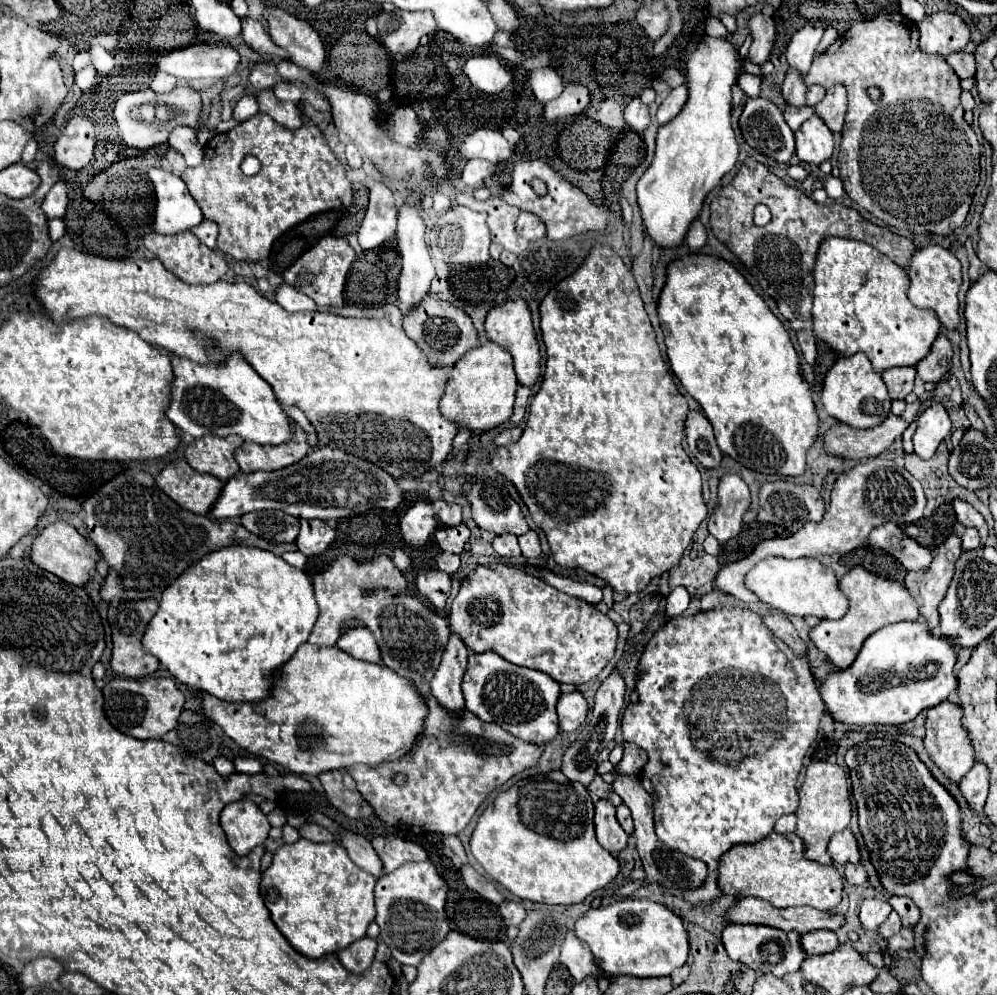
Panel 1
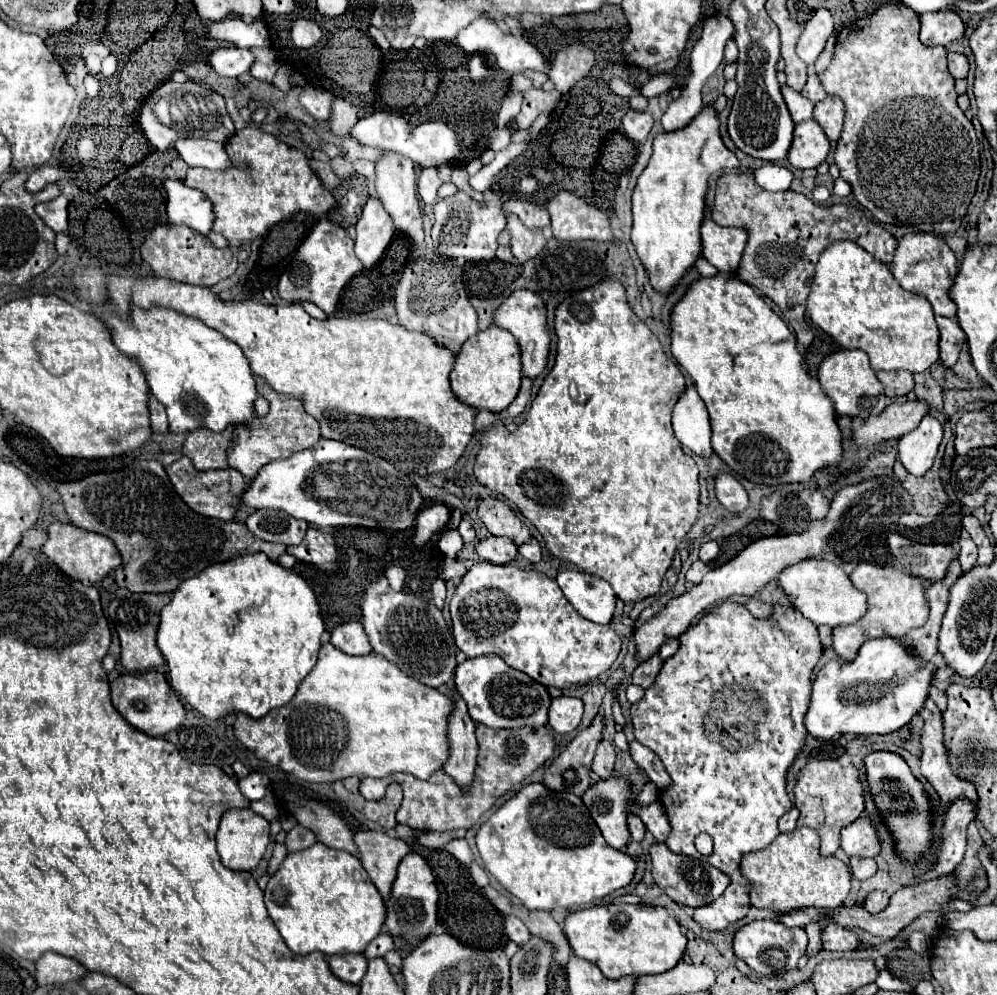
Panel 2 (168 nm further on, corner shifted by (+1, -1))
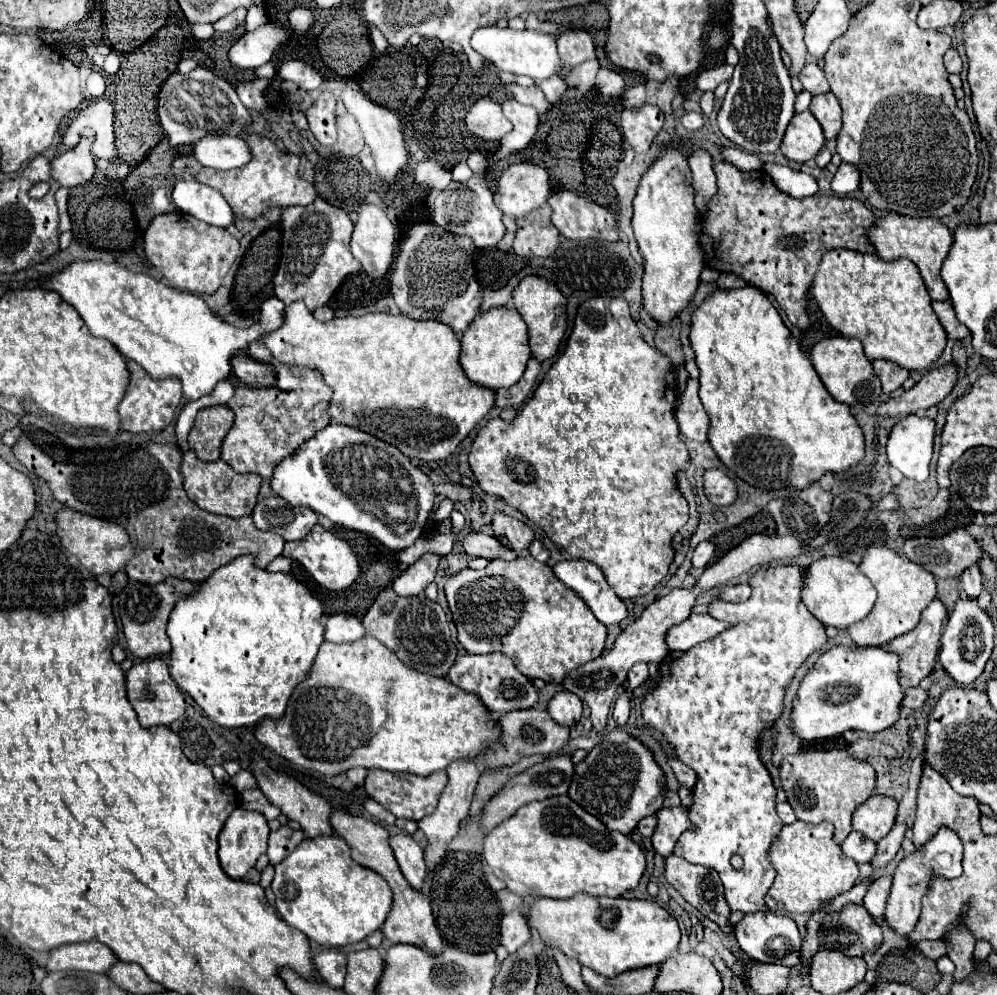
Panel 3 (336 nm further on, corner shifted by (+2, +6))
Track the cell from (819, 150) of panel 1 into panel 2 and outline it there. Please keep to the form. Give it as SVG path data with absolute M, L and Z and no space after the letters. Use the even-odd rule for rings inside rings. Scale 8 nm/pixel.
M814 119L802 121L794 129L792 147L788 151L788 163L796 169L818 167L826 159L828 149L830 143L822 127Z

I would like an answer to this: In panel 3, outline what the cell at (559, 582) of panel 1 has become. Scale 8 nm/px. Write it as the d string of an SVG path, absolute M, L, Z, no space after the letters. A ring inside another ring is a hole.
M563 560L553 566L559 582L571 588L605 626L619 624L627 618L625 604L607 584L601 568L587 560Z

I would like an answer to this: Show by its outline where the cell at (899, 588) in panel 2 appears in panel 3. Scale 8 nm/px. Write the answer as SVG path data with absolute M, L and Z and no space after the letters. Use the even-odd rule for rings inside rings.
M887 546L867 548L859 568L863 574L869 576L879 596L869 616L865 616L861 622L855 622L851 624L851 628L847 628L847 634L857 646L885 646L889 640L913 630L919 624L921 612L929 606L931 600L937 598L935 576L929 574L919 564L913 564L909 558L899 556Z

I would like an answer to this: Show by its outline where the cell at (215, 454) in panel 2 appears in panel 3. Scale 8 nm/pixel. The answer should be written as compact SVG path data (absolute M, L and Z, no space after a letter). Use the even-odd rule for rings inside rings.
M221 406L201 408L189 434L189 448L203 460L215 462L221 458L221 442L233 426L233 412Z

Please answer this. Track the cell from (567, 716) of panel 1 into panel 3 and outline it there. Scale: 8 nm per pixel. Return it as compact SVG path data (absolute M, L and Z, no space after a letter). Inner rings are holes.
M567 690L557 692L547 704L547 712L551 714L551 718L563 726L573 726L581 718L581 710L581 700Z

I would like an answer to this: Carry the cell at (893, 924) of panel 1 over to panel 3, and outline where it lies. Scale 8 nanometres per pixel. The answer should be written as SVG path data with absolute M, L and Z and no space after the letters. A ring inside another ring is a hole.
M943 940L919 942L918 950L921 951L929 959L936 961L939 957L946 955L947 950Z

